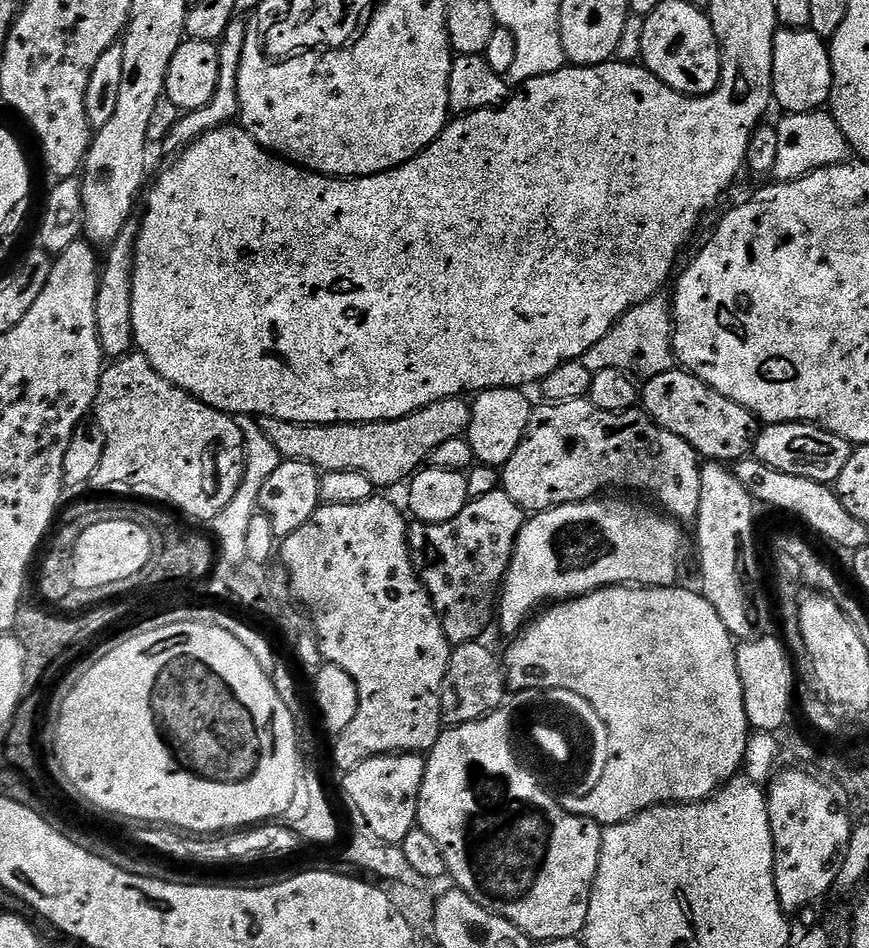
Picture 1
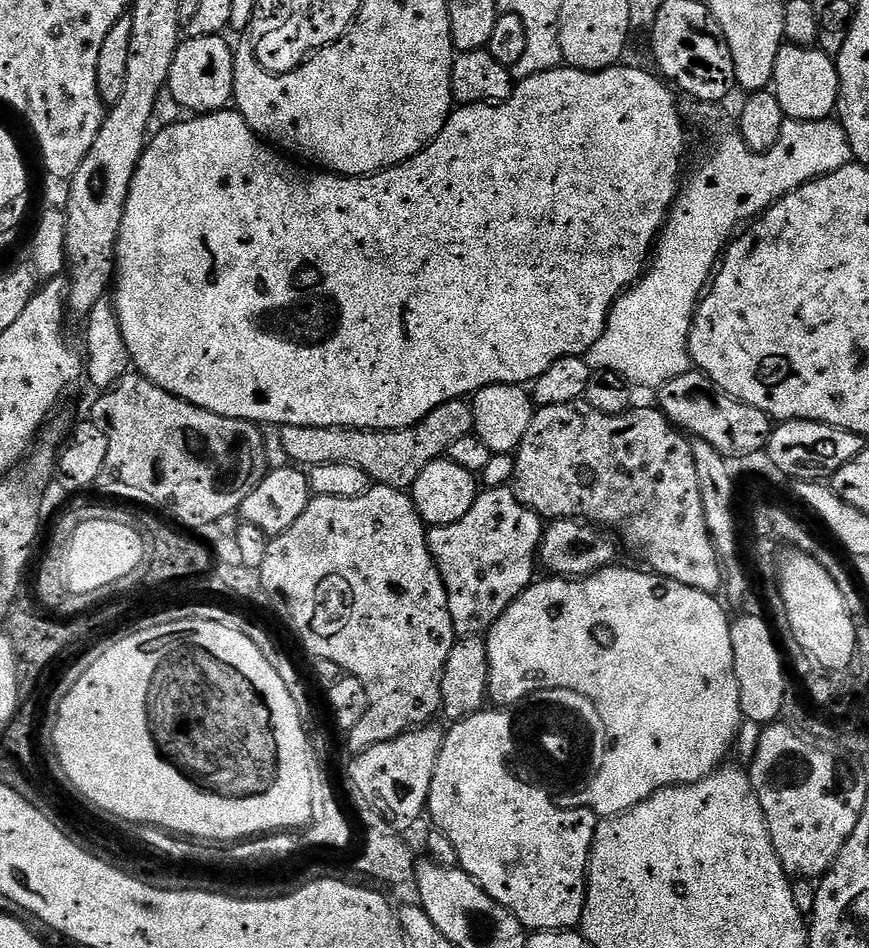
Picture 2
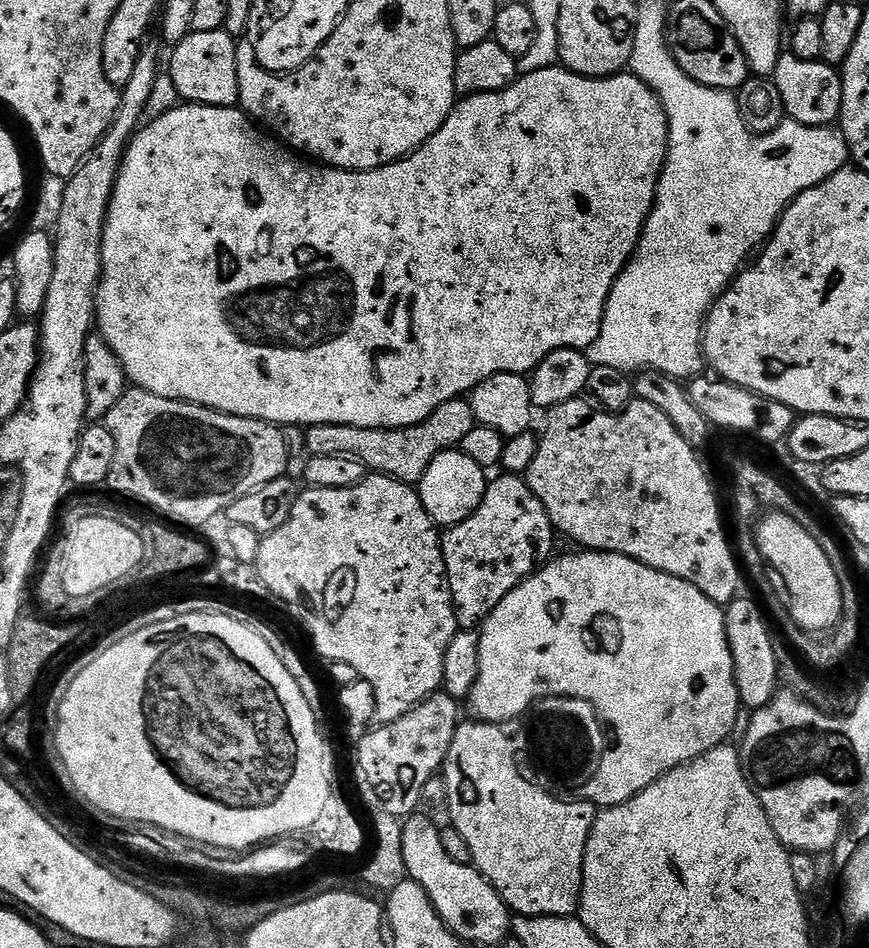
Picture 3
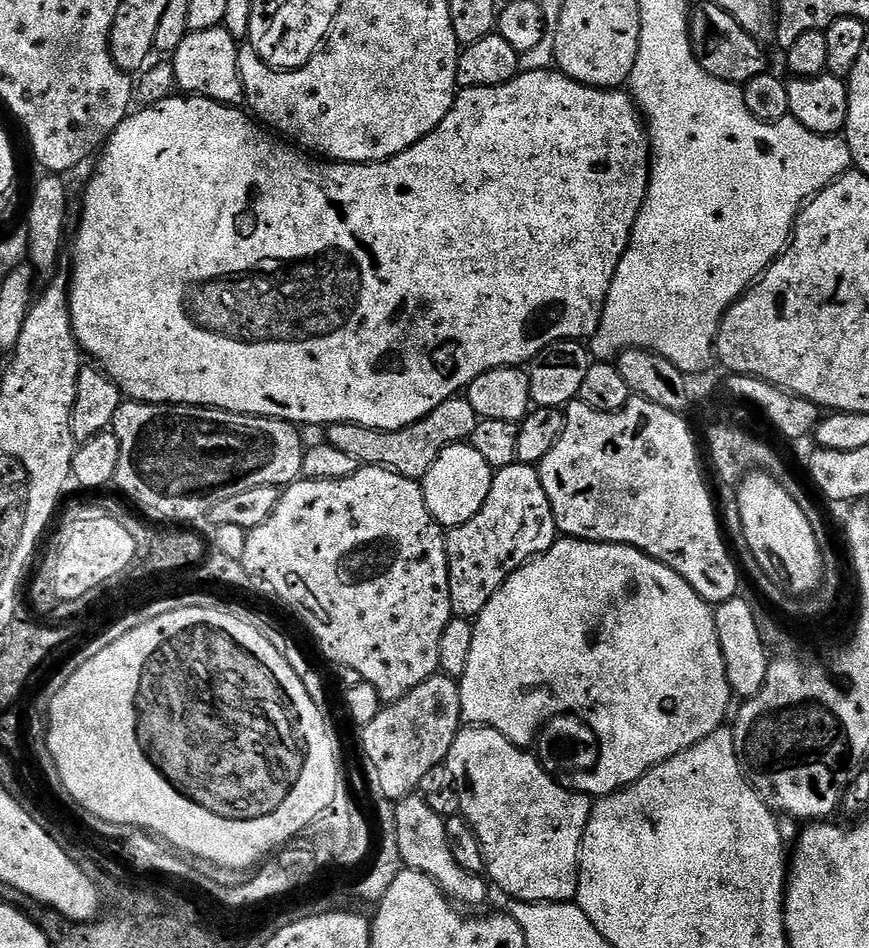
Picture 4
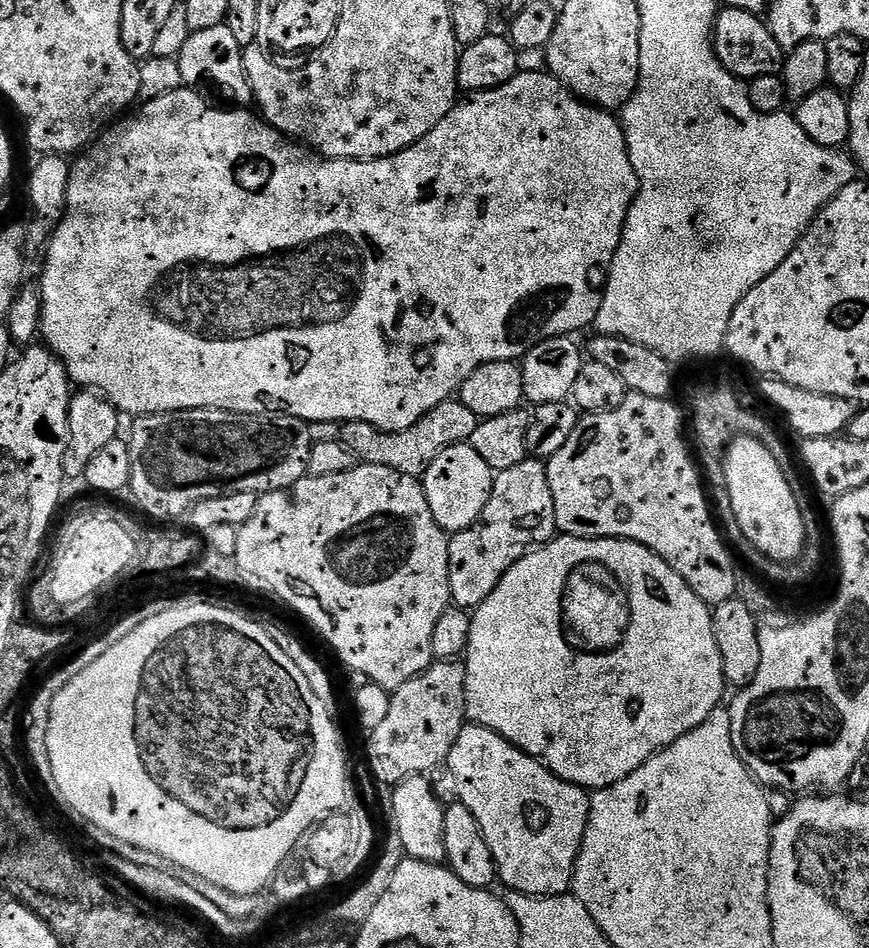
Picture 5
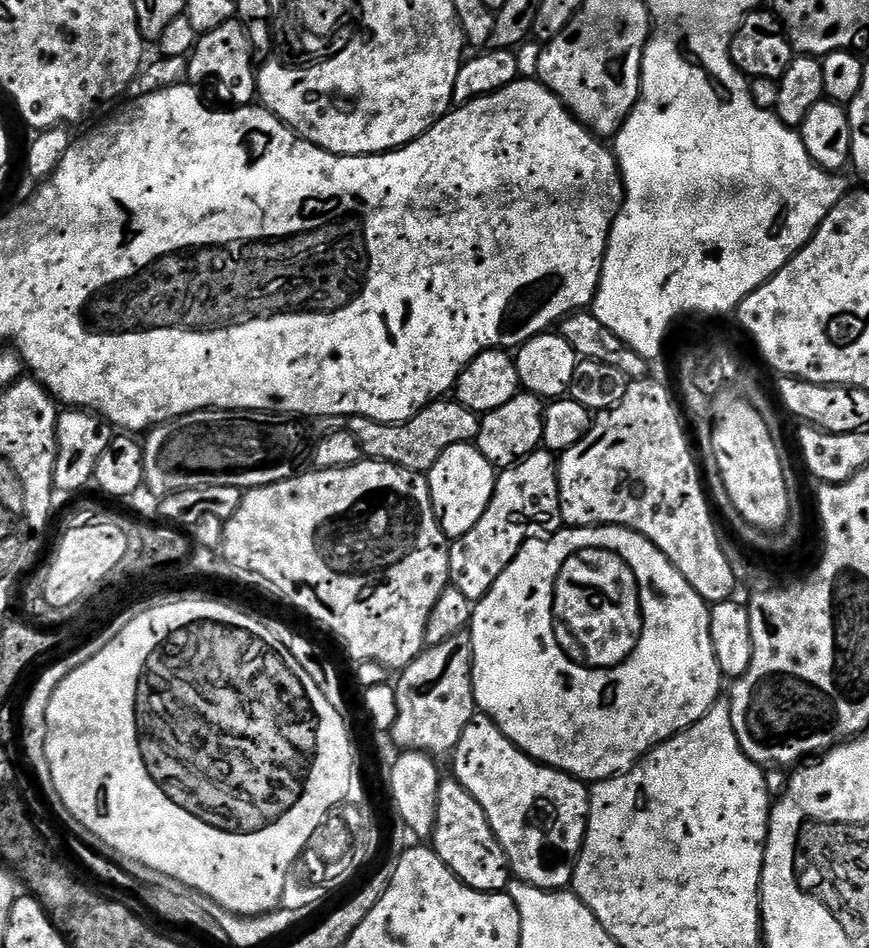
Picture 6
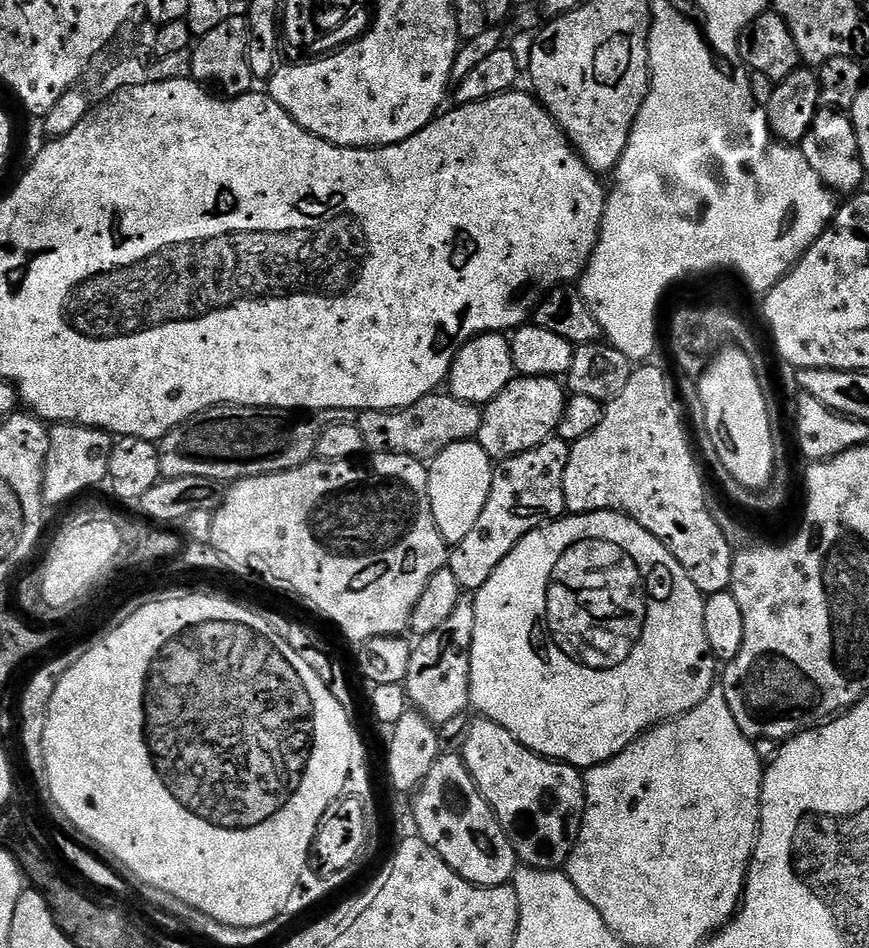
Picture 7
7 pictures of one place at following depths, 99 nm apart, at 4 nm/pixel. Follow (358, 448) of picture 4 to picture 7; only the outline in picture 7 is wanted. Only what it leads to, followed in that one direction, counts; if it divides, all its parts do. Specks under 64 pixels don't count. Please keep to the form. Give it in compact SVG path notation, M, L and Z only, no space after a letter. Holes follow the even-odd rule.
M433 394L414 402L411 408L396 412L361 412L358 423L364 447L369 453L393 452L431 462L446 446L463 440L476 440L480 429L481 409L470 402L462 402L451 394Z

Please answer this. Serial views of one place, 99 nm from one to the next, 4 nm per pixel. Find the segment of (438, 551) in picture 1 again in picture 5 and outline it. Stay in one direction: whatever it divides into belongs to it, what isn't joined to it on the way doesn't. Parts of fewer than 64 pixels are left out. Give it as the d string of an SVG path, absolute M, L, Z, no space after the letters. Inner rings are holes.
M529 458L518 462L518 466L510 466L510 470L502 470L495 473L492 481L492 489L490 490L490 498L486 502L486 510L482 510L482 514L478 518L478 522L474 522L474 526L470 526L461 532L451 533L448 541L448 553L450 554L450 594L452 595L452 604L457 608L465 610L475 610L480 607L482 602L486 602L486 598L490 598L490 594L498 586L498 582L510 571L516 563L520 561L531 549L548 543L557 535L556 515L554 514L554 494L550 494L550 478L548 470L543 459Z

